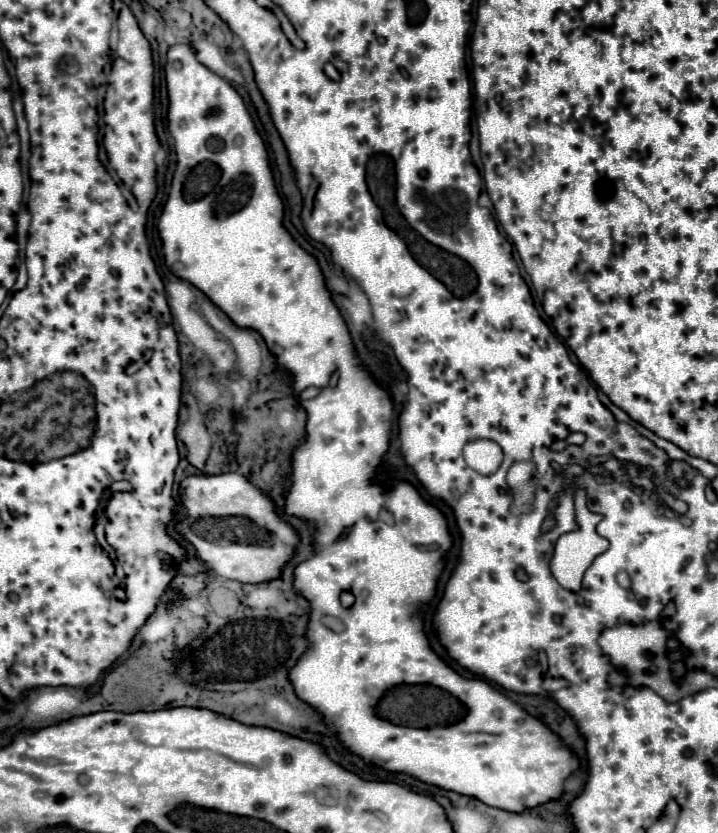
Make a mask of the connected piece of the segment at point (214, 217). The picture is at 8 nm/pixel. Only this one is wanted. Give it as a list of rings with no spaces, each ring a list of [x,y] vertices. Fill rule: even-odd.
[[[177,44],[177,46],[171,46],[169,52],[167,52],[167,64],[165,64],[165,82],[167,82],[167,94],[169,94],[169,112],[167,112],[167,124],[169,124],[169,132],[173,136],[173,142],[175,142],[175,154],[177,154],[177,168],[175,168],[175,174],[173,174],[173,180],[171,180],[171,190],[169,190],[169,198],[163,206],[163,214],[159,218],[159,236],[161,236],[161,242],[163,242],[163,254],[165,254],[165,264],[167,268],[181,280],[187,280],[191,282],[195,288],[199,288],[205,296],[209,296],[209,300],[219,306],[235,326],[239,328],[251,328],[251,330],[257,330],[269,352],[275,356],[275,364],[279,370],[287,370],[289,374],[293,374],[293,392],[301,392],[305,390],[307,386],[317,386],[321,390],[319,396],[311,398],[311,400],[305,400],[301,402],[301,406],[305,408],[307,412],[307,426],[305,426],[305,440],[293,450],[291,454],[291,476],[289,476],[289,482],[291,482],[291,488],[285,490],[285,514],[287,516],[295,516],[295,518],[301,518],[305,522],[311,522],[315,526],[315,538],[313,538],[313,546],[315,546],[315,552],[301,564],[295,566],[295,572],[293,572],[293,588],[297,588],[297,594],[299,596],[305,596],[305,600],[311,604],[311,612],[309,612],[309,652],[305,652],[305,656],[301,656],[301,660],[297,660],[297,668],[291,668],[289,672],[289,680],[293,684],[293,690],[297,694],[299,700],[307,702],[309,706],[313,706],[323,722],[333,728],[337,732],[337,738],[341,742],[343,748],[347,748],[349,752],[357,754],[359,758],[363,758],[367,764],[373,764],[375,768],[383,768],[383,770],[389,770],[389,772],[403,772],[403,774],[409,774],[421,782],[427,782],[427,784],[433,784],[433,786],[439,786],[439,788],[445,788],[445,790],[453,790],[453,792],[459,792],[459,794],[465,794],[465,796],[473,796],[481,802],[485,802],[487,806],[495,806],[495,808],[501,808],[501,810],[509,810],[509,812],[521,812],[525,808],[533,808],[537,804],[543,804],[543,802],[549,802],[553,798],[559,798],[561,792],[563,792],[563,782],[567,776],[571,776],[577,768],[579,768],[579,760],[573,756],[573,752],[569,748],[565,748],[561,744],[561,740],[543,724],[539,722],[537,718],[529,716],[521,706],[517,706],[515,702],[511,702],[505,694],[497,692],[495,688],[491,688],[485,680],[467,680],[467,678],[461,678],[453,668],[449,668],[431,648],[429,648],[429,642],[423,634],[423,624],[421,624],[421,618],[417,616],[417,608],[419,604],[423,602],[429,602],[433,596],[435,596],[435,588],[437,588],[437,580],[439,580],[439,574],[443,570],[443,556],[445,552],[451,548],[451,534],[447,530],[447,520],[445,516],[431,504],[427,504],[425,500],[421,500],[419,492],[409,484],[409,482],[399,482],[395,486],[395,490],[389,490],[385,494],[381,494],[381,488],[377,484],[371,484],[371,478],[375,474],[375,468],[381,464],[381,456],[387,452],[389,448],[389,430],[391,430],[391,414],[393,414],[393,404],[391,404],[391,398],[385,390],[381,390],[369,372],[365,372],[361,366],[357,366],[357,358],[355,358],[355,352],[353,352],[353,344],[351,344],[351,336],[349,336],[349,330],[337,310],[337,306],[333,304],[331,300],[331,294],[327,292],[325,288],[325,282],[323,282],[323,274],[319,270],[319,264],[313,256],[309,256],[291,236],[289,232],[283,228],[283,202],[277,194],[277,188],[275,188],[275,182],[273,182],[273,174],[271,174],[271,168],[269,168],[269,158],[267,158],[267,150],[265,150],[265,144],[261,140],[261,136],[257,134],[255,130],[255,124],[241,100],[241,96],[235,92],[235,88],[225,82],[221,76],[217,76],[215,72],[211,72],[209,68],[205,68],[197,58],[195,58],[195,50],[187,44]],[[337,374],[339,380],[337,380],[337,386],[331,386],[329,380],[331,376]],[[381,508],[387,508],[395,522],[393,524],[387,524],[383,520],[379,520],[379,512]],[[341,590],[351,590],[355,594],[355,604],[351,608],[343,608],[341,602],[339,602],[339,594]],[[323,614],[325,616],[331,616],[331,618],[337,618],[337,628],[331,628],[327,624],[323,624]],[[395,684],[431,684],[431,686],[441,686],[445,692],[453,694],[459,702],[463,702],[463,706],[467,708],[467,716],[455,724],[449,724],[449,726],[435,726],[435,728],[399,728],[387,720],[381,720],[377,718],[375,714],[375,704],[379,702],[379,698],[383,696],[383,692],[387,692],[391,686]]]

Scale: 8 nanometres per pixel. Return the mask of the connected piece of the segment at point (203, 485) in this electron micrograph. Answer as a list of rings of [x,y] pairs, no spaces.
[[[227,472],[217,476],[207,476],[207,474],[187,476],[179,484],[179,496],[181,496],[181,506],[187,510],[187,514],[183,520],[175,524],[175,530],[181,534],[181,538],[187,544],[195,548],[195,554],[205,564],[207,574],[215,578],[225,578],[225,580],[259,584],[259,582],[277,578],[279,570],[293,556],[293,550],[299,542],[295,530],[277,516],[275,504],[271,502],[271,498],[267,498],[259,488],[255,488],[241,474]]]

